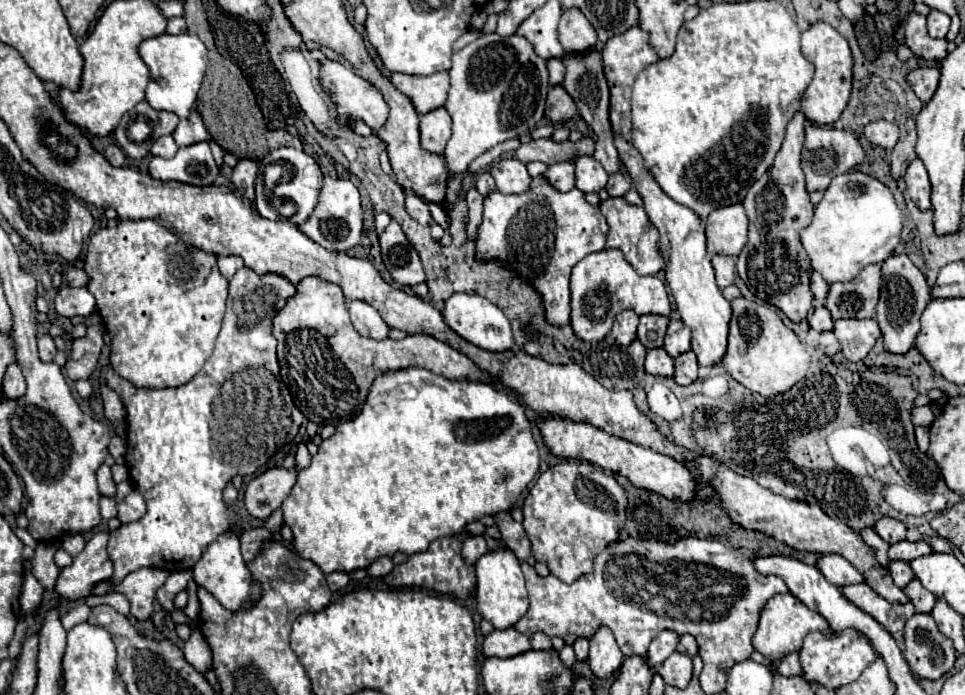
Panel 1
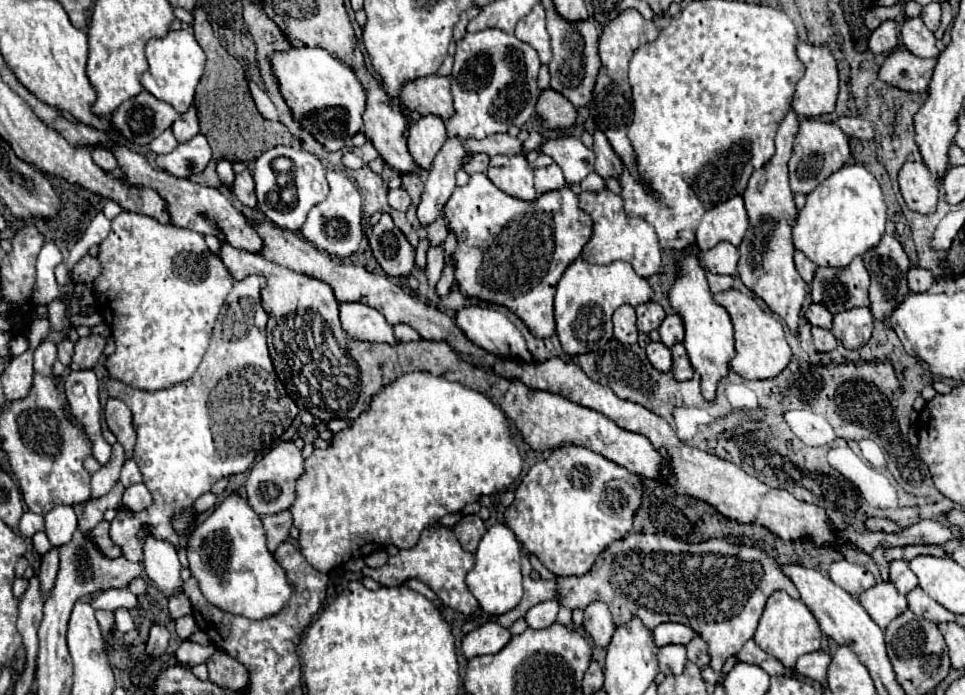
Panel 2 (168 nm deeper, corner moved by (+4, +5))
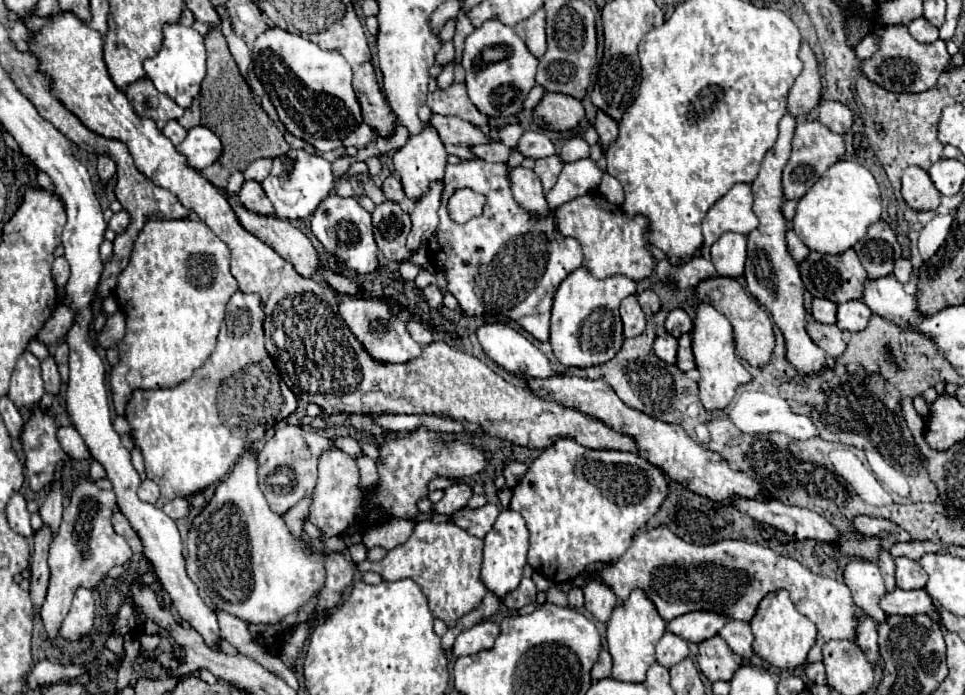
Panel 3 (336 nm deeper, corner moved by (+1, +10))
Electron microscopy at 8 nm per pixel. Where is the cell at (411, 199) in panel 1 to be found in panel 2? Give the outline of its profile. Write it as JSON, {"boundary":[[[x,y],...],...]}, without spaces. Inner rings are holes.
{"boundary":[[[392,189],[392,191],[388,193],[388,203],[390,203],[390,207],[394,207],[396,211],[406,213],[408,207],[412,205],[412,199],[410,199],[410,195],[408,195],[406,189]]]}

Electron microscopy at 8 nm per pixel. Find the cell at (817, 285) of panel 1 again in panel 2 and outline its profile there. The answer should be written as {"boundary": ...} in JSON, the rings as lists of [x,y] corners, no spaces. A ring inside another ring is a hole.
{"boundary":[[[796,251],[796,253],[794,253],[794,263],[796,263],[796,269],[798,269],[800,277],[810,285],[810,279],[814,279],[816,265],[814,265],[806,255],[802,255],[800,251]]]}

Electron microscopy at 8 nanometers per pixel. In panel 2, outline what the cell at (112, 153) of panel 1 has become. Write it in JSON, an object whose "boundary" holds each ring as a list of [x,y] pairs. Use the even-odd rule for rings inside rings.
{"boundary":[[[94,147],[92,149],[92,159],[94,159],[94,163],[98,165],[98,167],[102,167],[104,171],[112,171],[112,169],[116,169],[116,157],[108,151],[108,149],[104,149],[104,147]]]}

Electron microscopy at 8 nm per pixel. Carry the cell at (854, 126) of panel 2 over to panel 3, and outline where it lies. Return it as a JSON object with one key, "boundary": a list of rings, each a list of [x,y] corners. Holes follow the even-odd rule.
{"boundary":[[[821,100],[819,104],[819,116],[817,120],[827,126],[829,130],[833,130],[835,134],[845,134],[851,124],[853,124],[853,114],[851,110],[841,104],[841,102],[831,102],[831,100]]]}

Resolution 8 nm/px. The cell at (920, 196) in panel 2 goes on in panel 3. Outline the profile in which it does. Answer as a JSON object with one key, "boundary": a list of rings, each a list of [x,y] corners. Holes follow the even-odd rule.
{"boundary":[[[909,166],[901,178],[901,194],[913,210],[937,210],[939,190],[933,186],[929,174],[919,166]]]}

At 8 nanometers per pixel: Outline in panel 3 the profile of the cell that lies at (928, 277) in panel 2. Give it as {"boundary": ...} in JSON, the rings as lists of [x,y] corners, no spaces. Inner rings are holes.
{"boundary":[[[897,260],[895,262],[895,266],[893,266],[893,274],[891,274],[893,278],[897,278],[901,284],[905,284],[905,282],[909,282],[909,278],[911,278],[911,262],[909,260]]]}

